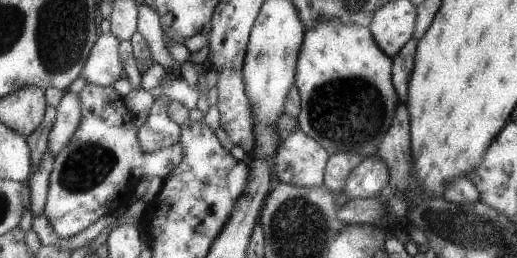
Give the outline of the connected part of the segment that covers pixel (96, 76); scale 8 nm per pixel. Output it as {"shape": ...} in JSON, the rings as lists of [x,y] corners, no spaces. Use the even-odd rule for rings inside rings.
{"shape":[[[104,32],[99,35],[93,53],[89,54],[85,69],[82,70],[82,77],[88,84],[108,87],[125,76],[124,64],[118,54],[119,42],[115,34]]]}

